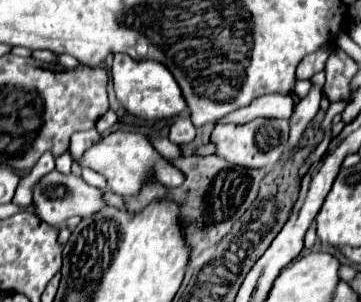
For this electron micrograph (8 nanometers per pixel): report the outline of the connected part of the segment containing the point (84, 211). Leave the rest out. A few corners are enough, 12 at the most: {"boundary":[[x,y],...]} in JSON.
{"boundary":[[52,171],[34,187],[36,215],[62,229],[68,217],[108,207],[106,189]]}

